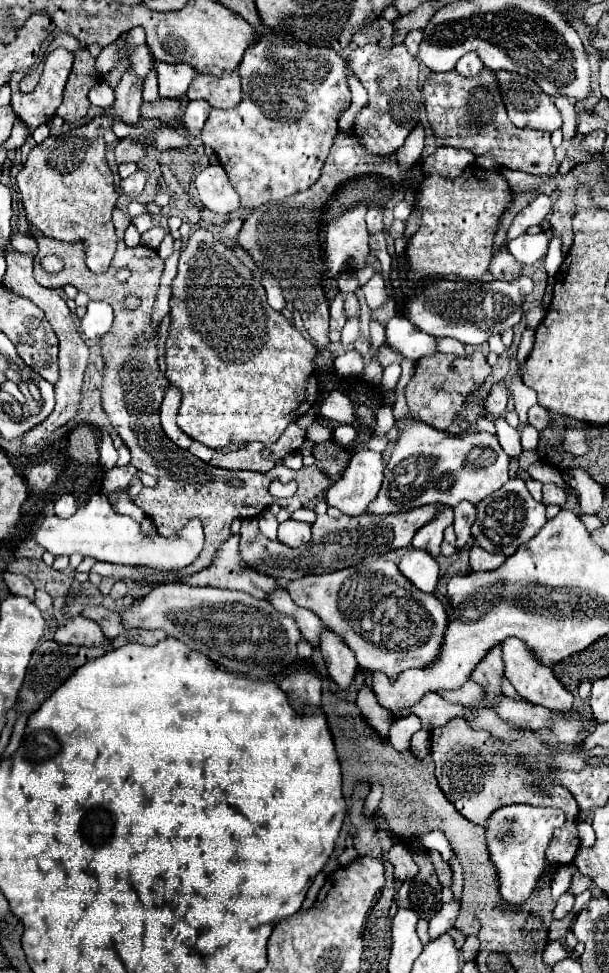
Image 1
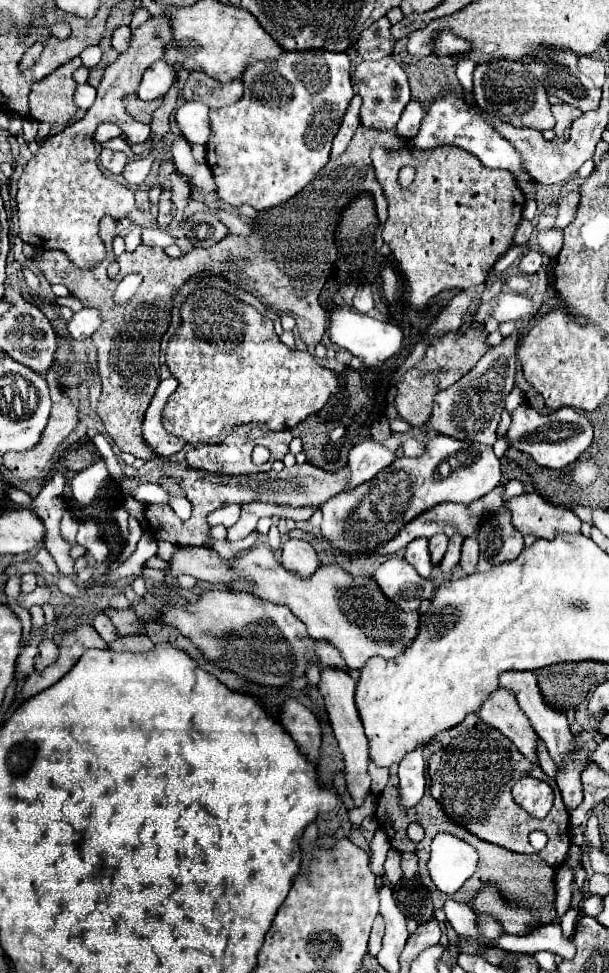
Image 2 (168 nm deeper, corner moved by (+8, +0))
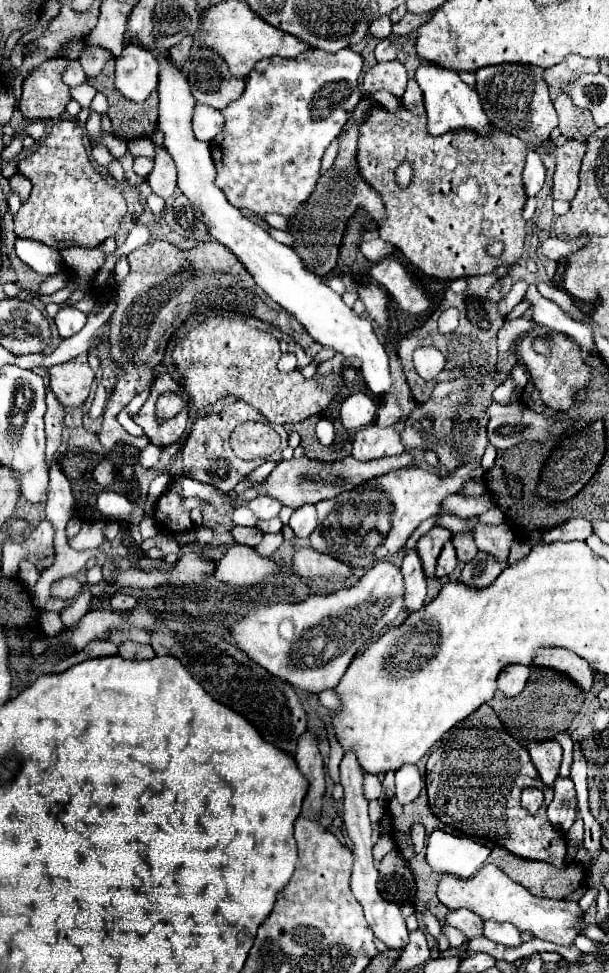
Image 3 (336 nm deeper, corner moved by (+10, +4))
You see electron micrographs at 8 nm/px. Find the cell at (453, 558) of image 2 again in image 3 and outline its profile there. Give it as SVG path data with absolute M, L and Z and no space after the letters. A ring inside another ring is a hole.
M448 541L442 551L440 551L440 557L438 557L438 567L436 567L436 577L442 577L442 575L450 575L456 567L458 559L456 559L456 551L452 547L452 543Z

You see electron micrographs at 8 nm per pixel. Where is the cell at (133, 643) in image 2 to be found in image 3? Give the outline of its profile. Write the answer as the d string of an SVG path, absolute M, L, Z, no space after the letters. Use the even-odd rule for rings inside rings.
M126 641L126 643L120 645L120 653L118 655L122 659L152 659L156 653L148 645L140 645L140 643L134 643L134 641Z

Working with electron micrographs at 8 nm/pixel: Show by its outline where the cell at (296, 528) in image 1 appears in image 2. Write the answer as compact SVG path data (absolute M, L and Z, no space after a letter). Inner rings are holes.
M286 539L282 545L282 567L296 571L298 575L312 575L318 569L318 557L310 543L300 539Z

